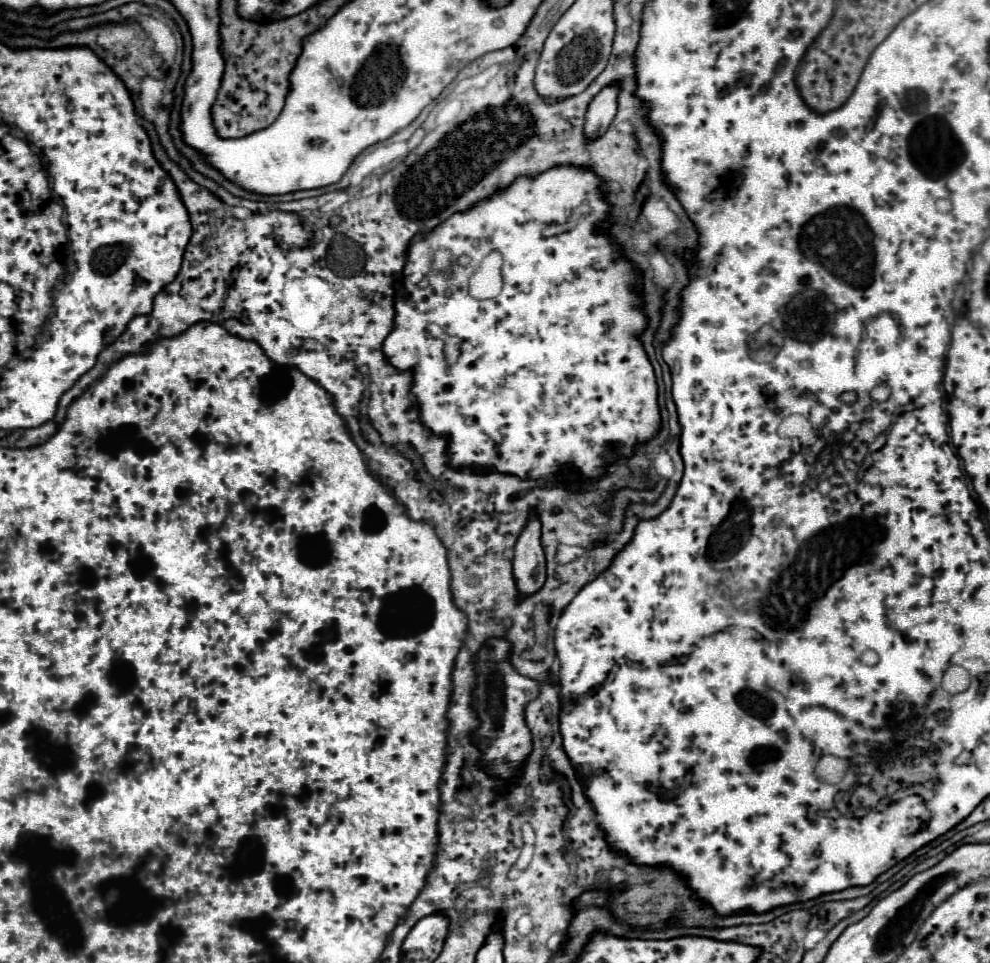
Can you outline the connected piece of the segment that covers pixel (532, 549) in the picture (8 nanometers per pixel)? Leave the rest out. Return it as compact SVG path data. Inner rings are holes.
M529 511L529 521L521 531L515 555L513 575L521 593L535 593L545 583L545 555L541 547L541 521L535 511Z

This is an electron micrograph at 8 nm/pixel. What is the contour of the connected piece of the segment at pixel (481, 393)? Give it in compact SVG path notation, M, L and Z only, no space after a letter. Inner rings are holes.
M563 165L561 169L549 169L537 177L519 177L509 189L505 189L505 193L497 193L497 197L491 197L489 201L481 201L481 205L475 205L465 213L455 213L445 223L441 223L437 229L433 229L433 233L417 235L411 241L405 271L403 271L403 289L401 285L397 285L399 293L397 293L397 303L395 303L395 309L397 309L395 329L385 339L383 353L387 355L393 367L415 371L413 397L421 413L421 423L425 423L433 433L449 435L449 455L451 455L449 463L451 465L493 465L493 469L501 469L501 473L521 473L521 477L531 477L531 479L553 479L567 465L575 465L583 477L599 477L603 473L603 463L611 461L615 451L621 449L621 455L629 457L633 453L635 443L645 443L659 431L661 417L659 417L659 407L657 407L655 373L647 359L647 353L637 341L637 335L647 325L639 309L639 297L635 293L637 275L633 267L625 259L621 259L621 251L611 243L611 239L605 233L597 231L599 225L601 227L607 225L607 213L609 213L609 203L603 199L603 193L597 189L597 177L593 177L593 173L581 173L581 169L569 169L569 165ZM435 249L447 249L451 253L453 273L449 277L431 269L429 259ZM487 251L501 253L505 287L497 299L477 301L477 299L471 299L469 293L465 293L467 279L473 273L475 265L487 255ZM461 255L471 257L467 267L461 267L455 263ZM431 323L439 325L445 335L455 335L461 339L459 359L455 365L449 367L447 363L441 363L445 343L443 339L427 331Z

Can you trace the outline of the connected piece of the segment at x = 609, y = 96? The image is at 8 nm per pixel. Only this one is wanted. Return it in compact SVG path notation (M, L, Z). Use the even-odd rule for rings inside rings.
M609 85L609 89L603 89L591 103L585 115L585 125L583 125L583 133L587 139L595 139L601 137L613 117L617 113L617 85Z

